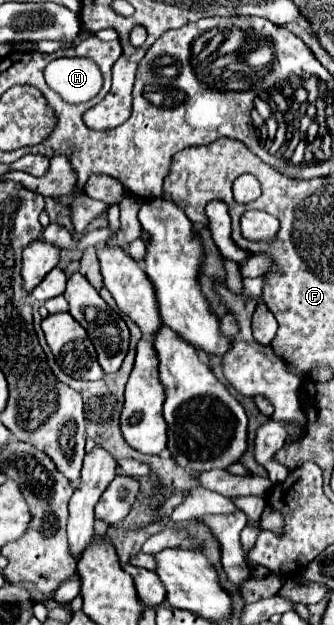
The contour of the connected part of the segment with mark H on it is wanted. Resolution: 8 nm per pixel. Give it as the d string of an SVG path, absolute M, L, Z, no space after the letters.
M58 58L46 66L44 77L52 90L72 104L94 98L102 88L102 72L92 58Z

